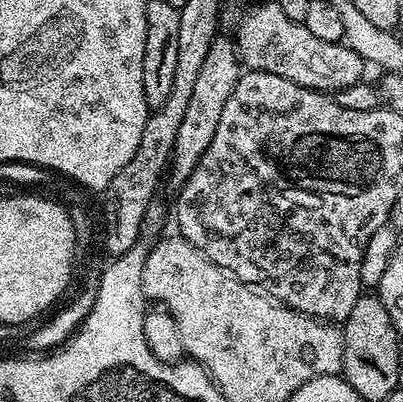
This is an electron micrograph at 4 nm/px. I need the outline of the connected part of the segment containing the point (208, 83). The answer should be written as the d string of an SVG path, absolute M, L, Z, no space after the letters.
M216 37L209 45L209 53L199 70L193 88L193 97L189 97L189 105L185 118L181 121L181 129L177 129L177 141L173 141L173 153L169 164L169 179L171 175L172 188L178 189L183 186L183 182L187 180L189 173L193 173L193 169L197 167L197 161L209 147L213 133L217 133L217 124L221 121L225 101L229 101L229 93L233 93L240 74L241 60L234 38Z

